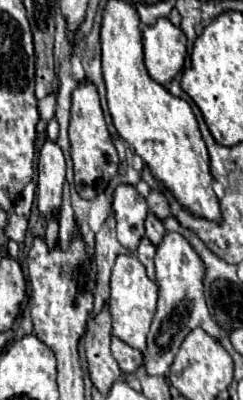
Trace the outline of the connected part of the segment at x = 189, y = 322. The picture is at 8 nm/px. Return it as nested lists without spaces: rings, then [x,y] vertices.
[[[168,231],[162,241],[156,245],[156,281],[160,287],[158,297],[158,311],[154,315],[150,333],[148,333],[148,349],[144,357],[144,365],[148,373],[152,375],[168,375],[168,369],[176,357],[176,351],[180,349],[184,337],[196,329],[204,327],[204,331],[218,339],[222,335],[222,329],[216,325],[216,321],[210,317],[208,305],[206,305],[206,265],[200,259],[200,255],[194,251],[194,247],[176,231]]]

